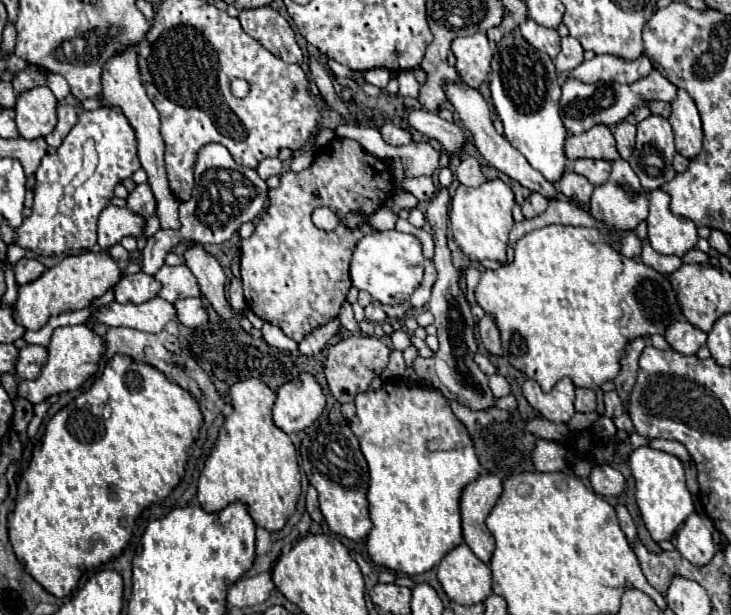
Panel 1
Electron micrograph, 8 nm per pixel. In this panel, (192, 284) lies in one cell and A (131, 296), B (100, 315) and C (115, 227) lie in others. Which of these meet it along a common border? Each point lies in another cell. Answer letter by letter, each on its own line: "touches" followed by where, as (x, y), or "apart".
A: touches (160, 282)
B: touches (165, 299)
C: apart

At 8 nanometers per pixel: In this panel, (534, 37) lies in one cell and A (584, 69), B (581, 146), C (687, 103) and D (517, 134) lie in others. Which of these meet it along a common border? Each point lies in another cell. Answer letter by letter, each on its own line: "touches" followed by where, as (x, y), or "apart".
A: apart
B: apart
C: apart
D: touches (533, 45)

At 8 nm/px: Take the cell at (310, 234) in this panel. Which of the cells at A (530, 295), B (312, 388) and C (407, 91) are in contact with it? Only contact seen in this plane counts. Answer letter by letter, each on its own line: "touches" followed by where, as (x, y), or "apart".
A: apart
B: apart
C: apart

